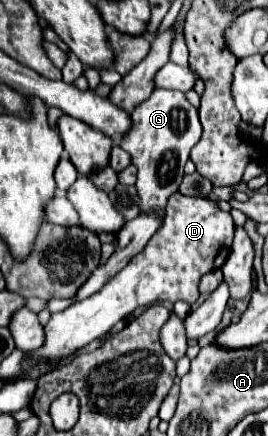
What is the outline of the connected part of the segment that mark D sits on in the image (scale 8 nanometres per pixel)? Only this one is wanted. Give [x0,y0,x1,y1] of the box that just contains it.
[27,192,235,362]

